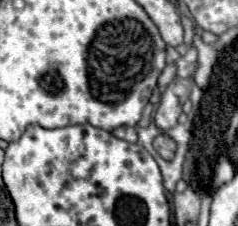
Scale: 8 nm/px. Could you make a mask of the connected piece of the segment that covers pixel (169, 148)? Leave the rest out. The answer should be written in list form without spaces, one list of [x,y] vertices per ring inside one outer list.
[[[161,133],[161,135],[155,137],[153,147],[155,147],[155,151],[157,151],[163,159],[167,159],[167,161],[173,159],[173,157],[175,157],[175,151],[177,151],[177,143],[175,143],[169,135],[165,135],[165,133]]]

